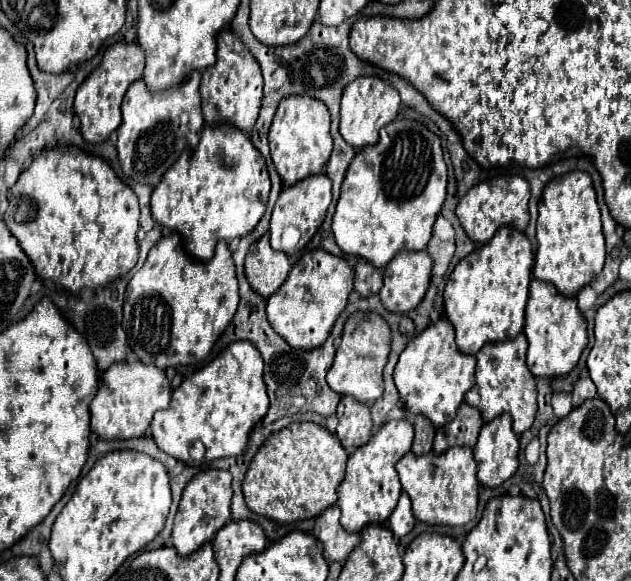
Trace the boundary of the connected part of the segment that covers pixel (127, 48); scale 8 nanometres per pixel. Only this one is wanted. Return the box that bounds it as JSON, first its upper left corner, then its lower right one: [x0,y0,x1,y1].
[75,42,145,142]

